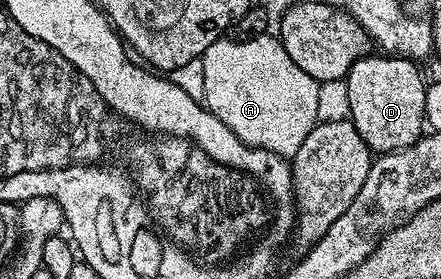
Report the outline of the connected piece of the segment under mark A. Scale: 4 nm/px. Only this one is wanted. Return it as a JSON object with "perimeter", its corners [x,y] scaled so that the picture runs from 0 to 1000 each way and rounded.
{"perimeter":[[[619,122],[569,140],[492,140],[458,194],[454,237],[456,351],[467,394],[499,419],[499,434],[565,527],[594,527],[628,556],[662,563],[723,437],[726,301],[653,204],[637,136]]]}

